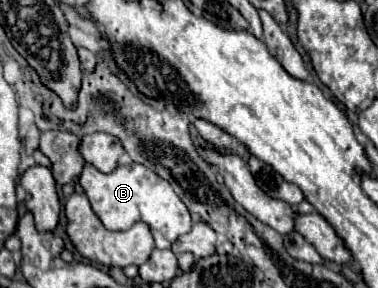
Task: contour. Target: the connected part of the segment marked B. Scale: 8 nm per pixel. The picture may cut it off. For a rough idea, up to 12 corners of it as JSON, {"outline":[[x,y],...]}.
{"outline":[[132,163],[80,185],[110,231],[150,225],[158,249],[190,231],[174,189]]}

